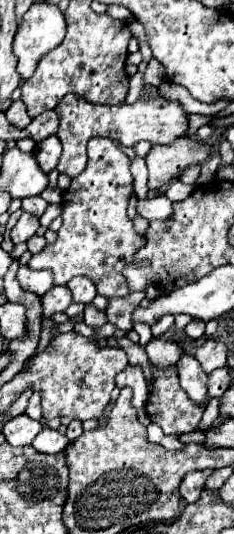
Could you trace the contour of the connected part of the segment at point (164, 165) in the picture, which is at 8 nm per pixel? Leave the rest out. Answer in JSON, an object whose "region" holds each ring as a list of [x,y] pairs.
{"region":[[[179,137],[171,145],[155,145],[145,157],[149,169],[149,189],[159,189],[183,169],[207,161],[211,147],[203,141]]]}

